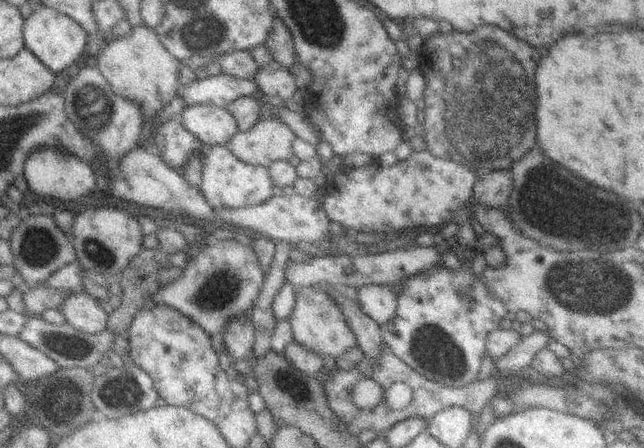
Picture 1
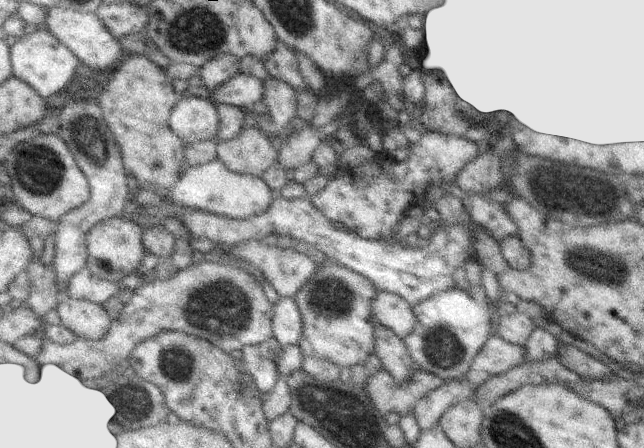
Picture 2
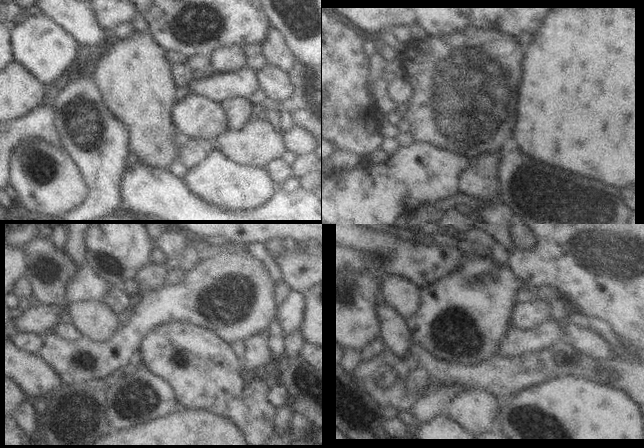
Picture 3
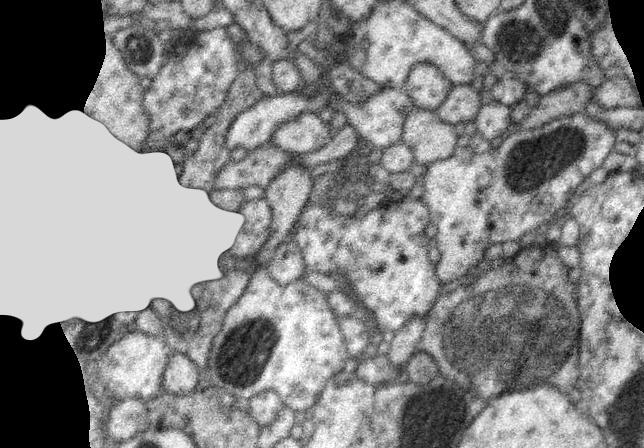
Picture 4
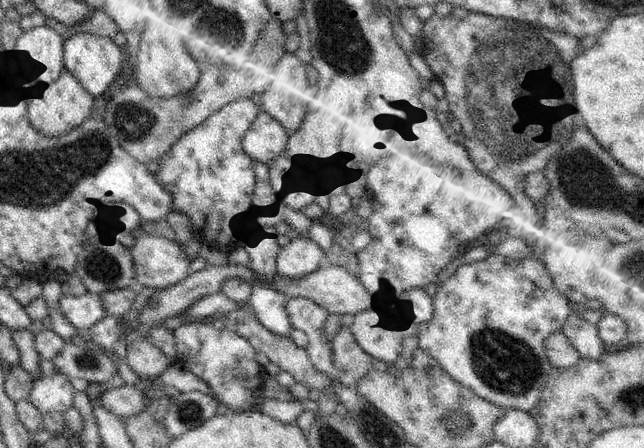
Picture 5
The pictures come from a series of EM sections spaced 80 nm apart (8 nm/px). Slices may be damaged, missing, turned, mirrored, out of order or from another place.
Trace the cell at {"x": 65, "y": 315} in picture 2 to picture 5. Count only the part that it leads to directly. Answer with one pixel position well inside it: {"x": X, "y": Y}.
{"x": 147, "y": 360}

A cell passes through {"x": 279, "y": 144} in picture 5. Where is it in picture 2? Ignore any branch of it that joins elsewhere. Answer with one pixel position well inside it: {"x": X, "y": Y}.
{"x": 195, "y": 120}

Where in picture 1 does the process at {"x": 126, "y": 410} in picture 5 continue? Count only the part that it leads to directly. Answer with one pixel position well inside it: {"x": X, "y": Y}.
{"x": 31, "y": 364}

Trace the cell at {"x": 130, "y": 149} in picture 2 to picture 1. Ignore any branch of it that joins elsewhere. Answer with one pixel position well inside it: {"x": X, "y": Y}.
{"x": 139, "y": 68}

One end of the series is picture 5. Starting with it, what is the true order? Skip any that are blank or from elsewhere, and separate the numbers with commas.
5, 4, 1, 3, 2

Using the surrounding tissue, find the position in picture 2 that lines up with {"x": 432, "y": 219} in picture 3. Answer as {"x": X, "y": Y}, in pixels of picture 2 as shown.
{"x": 439, "y": 213}

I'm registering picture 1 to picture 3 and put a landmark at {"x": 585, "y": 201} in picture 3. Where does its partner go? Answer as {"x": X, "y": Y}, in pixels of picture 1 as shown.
{"x": 597, "y": 215}

